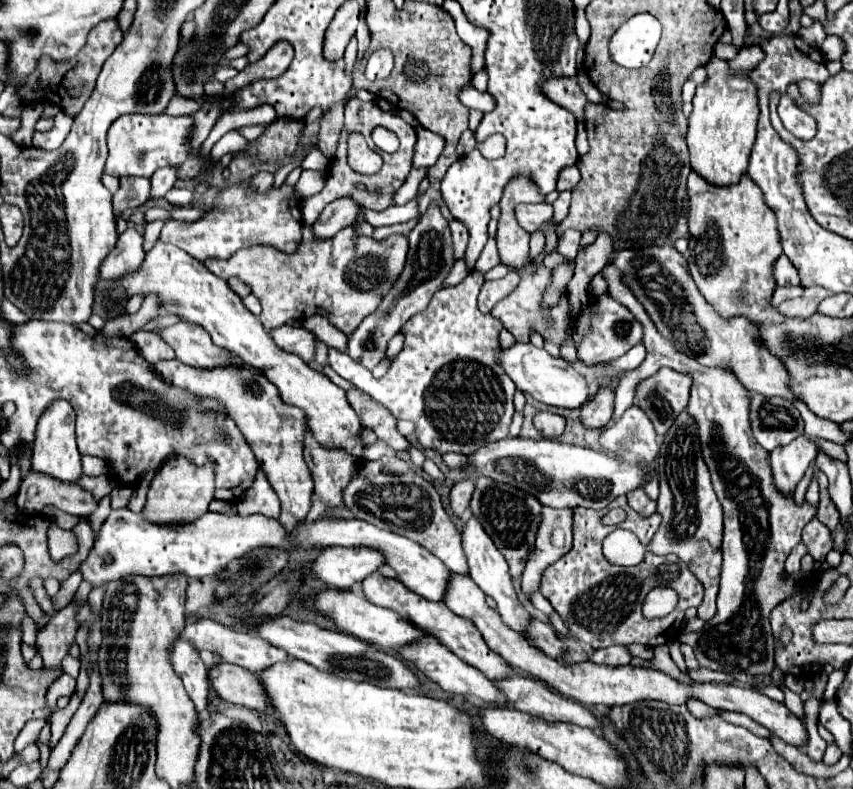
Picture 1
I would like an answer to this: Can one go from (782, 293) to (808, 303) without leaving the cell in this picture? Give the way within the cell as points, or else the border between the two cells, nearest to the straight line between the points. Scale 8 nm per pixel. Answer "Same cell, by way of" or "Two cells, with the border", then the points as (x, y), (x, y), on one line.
Two cells, with the border (778, 307), (783, 302), (796, 298), (798, 294)

